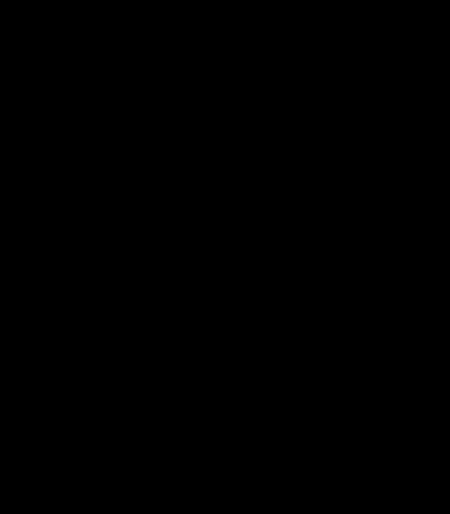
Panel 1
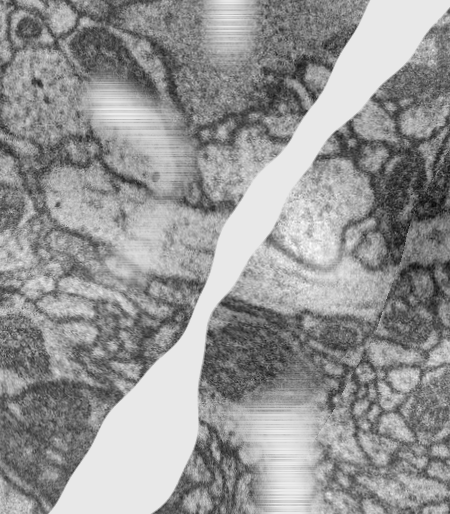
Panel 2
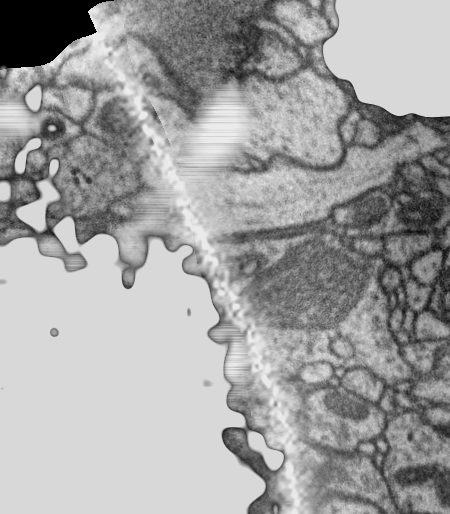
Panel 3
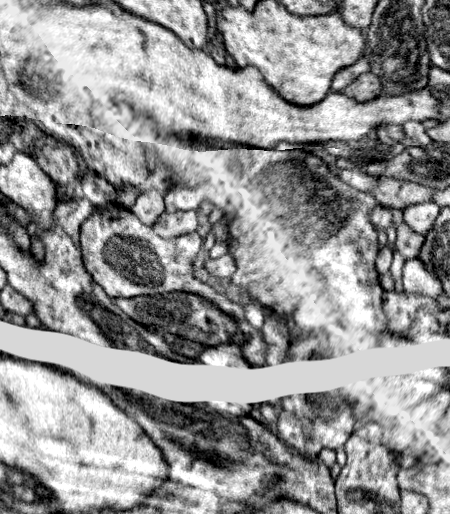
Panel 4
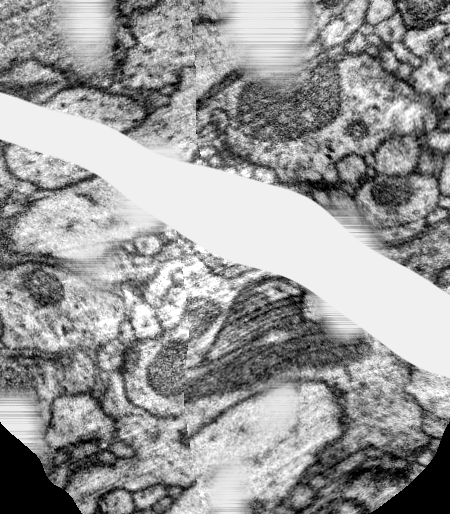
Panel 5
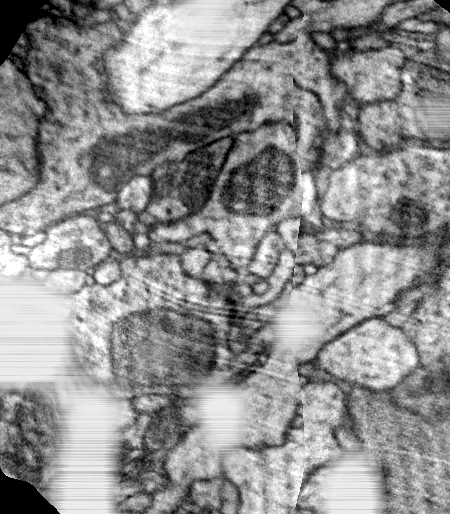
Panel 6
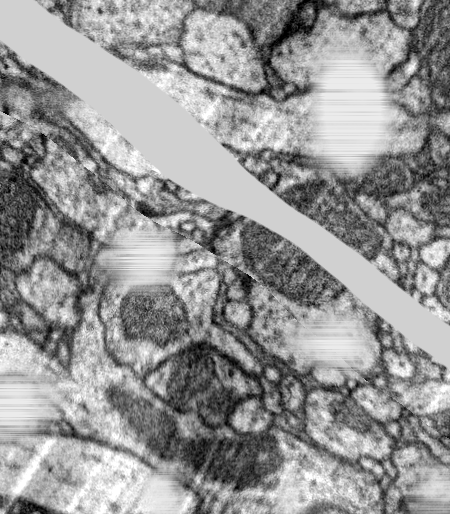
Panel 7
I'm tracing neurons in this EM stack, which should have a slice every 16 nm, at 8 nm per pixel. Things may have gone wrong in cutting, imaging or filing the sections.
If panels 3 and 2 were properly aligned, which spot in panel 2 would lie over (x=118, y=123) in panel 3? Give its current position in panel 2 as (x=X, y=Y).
(x=89, y=54)

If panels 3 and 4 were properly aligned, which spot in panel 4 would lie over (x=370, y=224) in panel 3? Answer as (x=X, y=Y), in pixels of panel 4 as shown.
(x=369, y=163)

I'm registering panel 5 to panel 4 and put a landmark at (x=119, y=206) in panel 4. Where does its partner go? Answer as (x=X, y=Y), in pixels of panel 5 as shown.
(x=130, y=346)

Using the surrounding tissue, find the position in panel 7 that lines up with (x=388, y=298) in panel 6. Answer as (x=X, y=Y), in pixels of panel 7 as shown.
(x=165, y=72)

